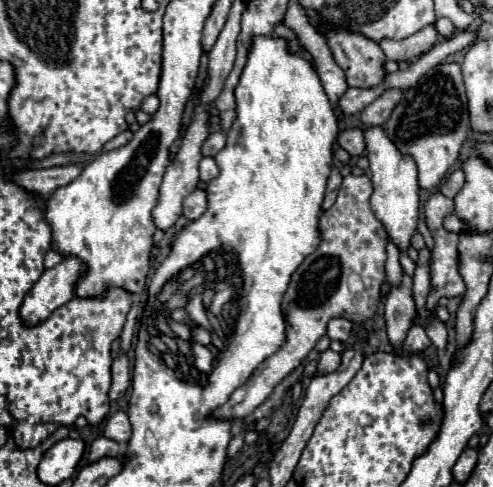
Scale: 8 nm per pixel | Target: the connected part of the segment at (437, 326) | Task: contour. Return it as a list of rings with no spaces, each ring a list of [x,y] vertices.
[[[431,320],[429,326],[425,326],[431,342],[435,344],[437,350],[445,350],[447,348],[447,330],[445,330],[445,324],[441,320]]]

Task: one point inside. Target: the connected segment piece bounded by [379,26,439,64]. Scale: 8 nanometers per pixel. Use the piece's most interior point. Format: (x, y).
(410, 49)

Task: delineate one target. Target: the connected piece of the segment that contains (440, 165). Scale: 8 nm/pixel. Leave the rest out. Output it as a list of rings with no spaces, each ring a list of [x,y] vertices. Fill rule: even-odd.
[[[447,62],[431,68],[425,76],[419,78],[415,88],[409,88],[403,96],[403,100],[395,106],[391,112],[389,124],[385,124],[385,132],[391,138],[391,142],[397,146],[397,150],[403,156],[411,156],[419,168],[419,186],[423,190],[433,190],[439,186],[447,170],[457,162],[461,146],[467,138],[469,132],[469,110],[467,110],[467,96],[465,96],[465,86],[461,78],[461,66]]]

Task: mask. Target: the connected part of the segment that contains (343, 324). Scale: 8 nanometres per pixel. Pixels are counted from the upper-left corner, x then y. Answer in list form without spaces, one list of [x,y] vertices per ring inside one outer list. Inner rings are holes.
[[[335,318],[335,320],[331,320],[329,326],[327,326],[327,336],[329,336],[331,340],[345,342],[345,340],[349,340],[351,332],[353,332],[353,324],[351,324],[349,320],[345,320],[345,318]]]

